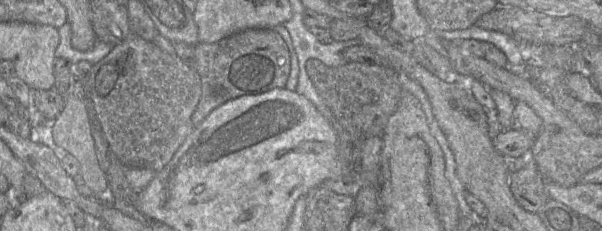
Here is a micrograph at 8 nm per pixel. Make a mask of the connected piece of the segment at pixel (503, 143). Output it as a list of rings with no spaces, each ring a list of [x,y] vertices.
[[[522,129],[504,130],[493,139],[495,150],[508,159],[527,157],[536,139],[535,134]]]

